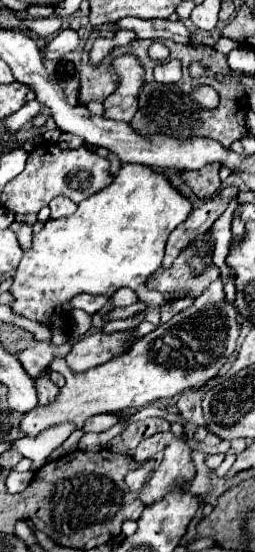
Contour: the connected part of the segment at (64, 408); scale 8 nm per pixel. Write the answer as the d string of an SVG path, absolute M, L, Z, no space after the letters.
M217 280L197 296L189 308L177 312L169 322L159 324L153 332L137 338L127 352L101 366L87 372L73 372L64 358L55 358L50 369L64 376L65 386L59 388L57 398L47 406L35 406L31 412L25 412L19 430L29 438L61 422L73 422L75 428L81 430L85 422L97 414L143 408L153 400L167 400L187 388L203 386L207 380L215 378L217 370L227 362L227 356L235 350L239 332L239 312L235 304L225 298L223 284Z

